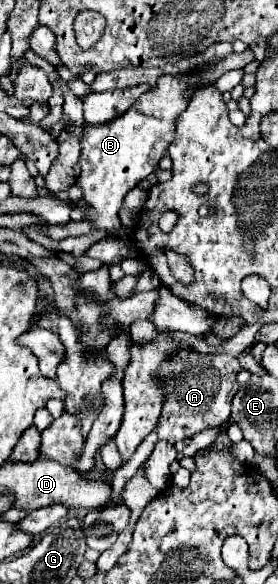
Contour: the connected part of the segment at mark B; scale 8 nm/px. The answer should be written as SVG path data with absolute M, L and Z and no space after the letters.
M245 49L243 53L231 53L223 59L211 59L209 63L195 65L191 69L191 75L161 75L157 79L157 85L151 87L147 93L143 93L133 107L129 107L121 117L99 123L99 125L83 125L83 137L81 137L81 157L79 167L81 173L77 177L77 185L83 191L83 199L89 203L91 211L87 215L87 221L93 221L97 229L109 229L113 235L119 233L121 221L119 221L119 209L123 203L123 197L145 177L149 177L155 169L161 157L165 155L167 147L175 139L175 123L177 117L187 109L187 103L191 95L207 85L213 85L223 73L231 69L243 69L247 63L251 63L253 51Z

